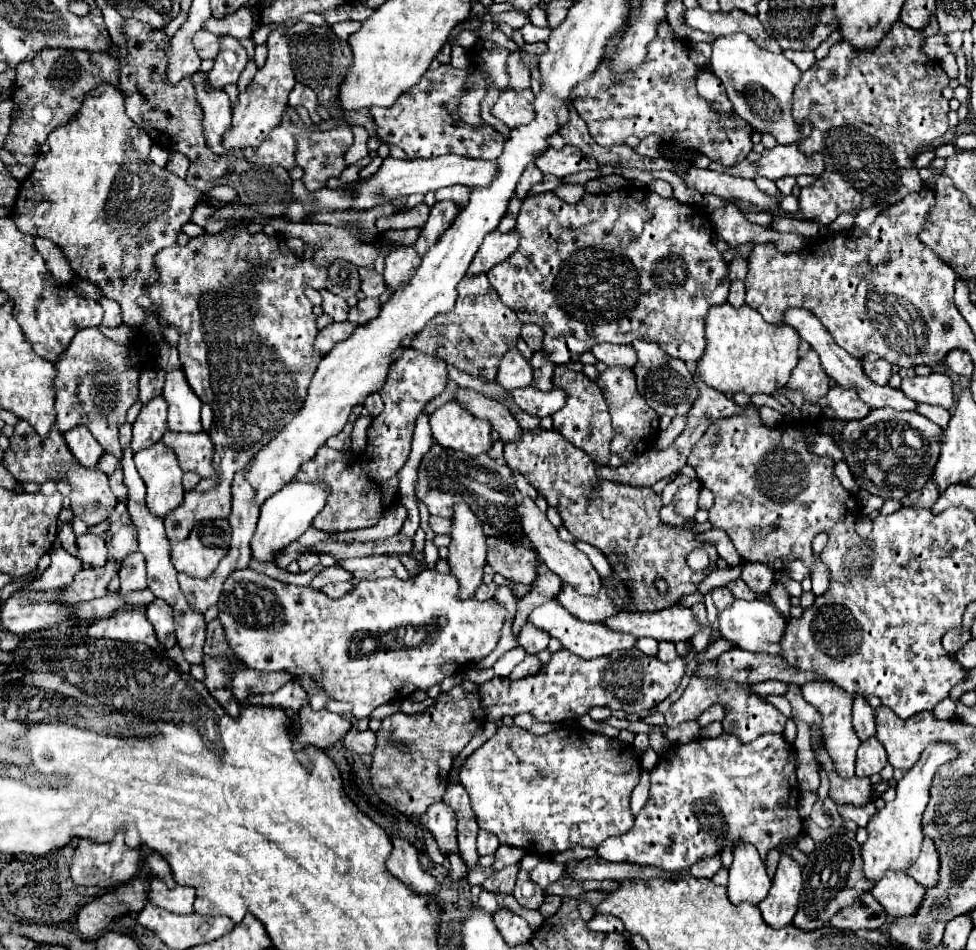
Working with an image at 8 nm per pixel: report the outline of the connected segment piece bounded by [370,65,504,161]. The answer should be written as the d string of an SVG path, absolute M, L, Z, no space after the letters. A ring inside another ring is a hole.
M440 65L434 71L426 71L422 81L418 85L414 85L410 91L402 93L402 97L398 97L398 101L392 107L372 107L370 109L370 115L374 119L380 141L384 141L388 145L398 145L410 159L434 159L434 157L440 157L446 153L456 153L456 155L464 155L464 157L472 157L472 159L496 161L502 155L504 137L490 125L472 127L468 123L464 123L458 115L460 97L466 93L466 89L468 89L468 73L462 69L454 69L452 65Z

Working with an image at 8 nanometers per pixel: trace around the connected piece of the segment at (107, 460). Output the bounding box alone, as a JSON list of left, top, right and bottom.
[98,453,118,475]

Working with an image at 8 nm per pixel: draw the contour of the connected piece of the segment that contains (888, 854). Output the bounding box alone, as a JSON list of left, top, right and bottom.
[862,745,958,881]

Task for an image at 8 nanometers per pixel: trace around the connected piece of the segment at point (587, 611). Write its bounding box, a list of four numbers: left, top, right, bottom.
[556,585,618,623]

